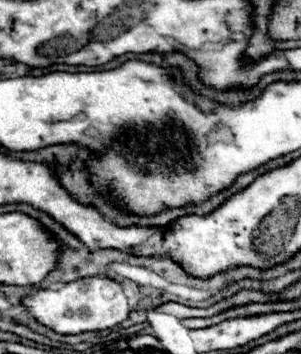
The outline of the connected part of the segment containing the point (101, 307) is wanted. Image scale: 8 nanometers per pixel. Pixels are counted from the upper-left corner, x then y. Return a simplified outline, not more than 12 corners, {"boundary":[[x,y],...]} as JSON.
{"boundary":[[106,275],[40,289],[34,319],[64,335],[112,329],[130,313]]}

